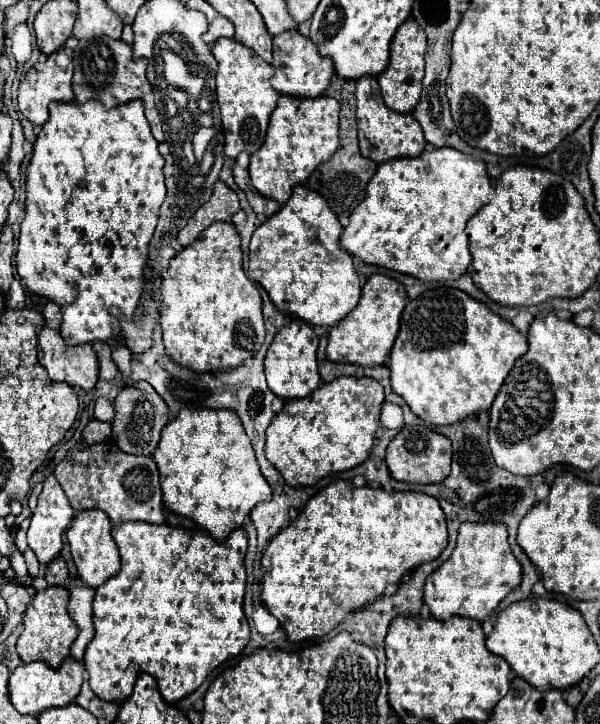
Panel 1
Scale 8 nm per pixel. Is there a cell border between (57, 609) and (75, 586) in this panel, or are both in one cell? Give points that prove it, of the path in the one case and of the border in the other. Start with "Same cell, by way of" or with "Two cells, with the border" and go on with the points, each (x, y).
Two cells, with the border (66, 587), (69, 591), (67, 612), (78, 626), (78, 636), (71, 646), (70, 655)

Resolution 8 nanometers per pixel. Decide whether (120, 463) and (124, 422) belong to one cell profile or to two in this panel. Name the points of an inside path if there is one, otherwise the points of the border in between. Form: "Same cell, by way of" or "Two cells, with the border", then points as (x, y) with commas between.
Two cells, with the border (112, 439), (115, 441), (115, 444), (125, 454), (132, 454), (135, 456), (153, 455)

